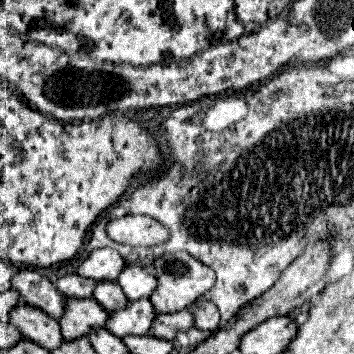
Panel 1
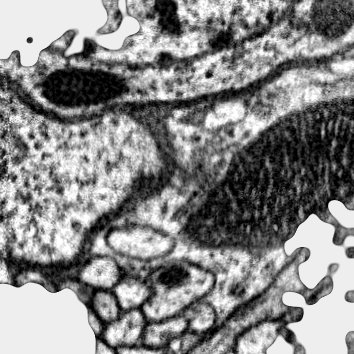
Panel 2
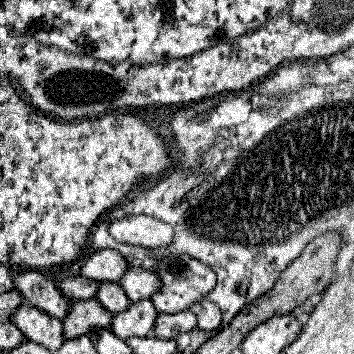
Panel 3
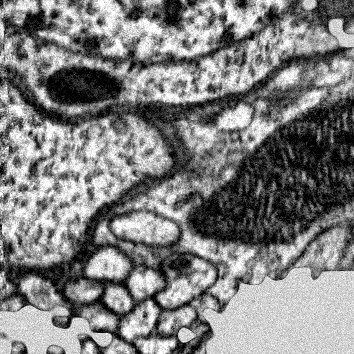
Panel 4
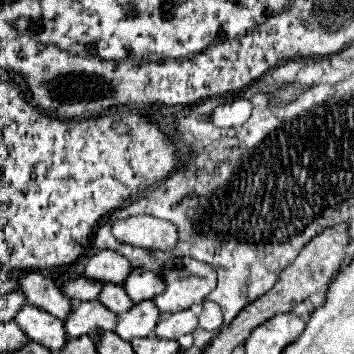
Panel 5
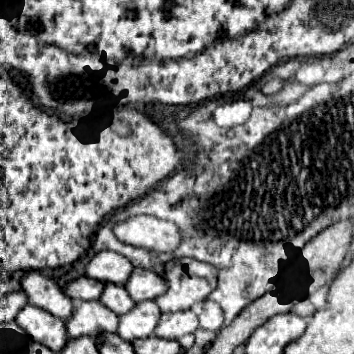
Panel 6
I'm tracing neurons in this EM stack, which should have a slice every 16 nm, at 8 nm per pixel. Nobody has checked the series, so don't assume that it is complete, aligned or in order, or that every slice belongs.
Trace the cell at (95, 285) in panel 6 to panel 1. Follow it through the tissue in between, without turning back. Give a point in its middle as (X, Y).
(73, 286)

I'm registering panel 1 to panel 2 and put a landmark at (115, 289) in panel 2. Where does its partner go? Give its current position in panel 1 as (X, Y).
(121, 279)

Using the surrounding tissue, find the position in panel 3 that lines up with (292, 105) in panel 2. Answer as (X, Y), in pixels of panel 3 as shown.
(293, 107)

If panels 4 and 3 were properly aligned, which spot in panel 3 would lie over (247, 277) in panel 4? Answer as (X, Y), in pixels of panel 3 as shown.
(247, 281)

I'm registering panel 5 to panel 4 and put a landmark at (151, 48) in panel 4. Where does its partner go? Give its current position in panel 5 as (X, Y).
(147, 48)

